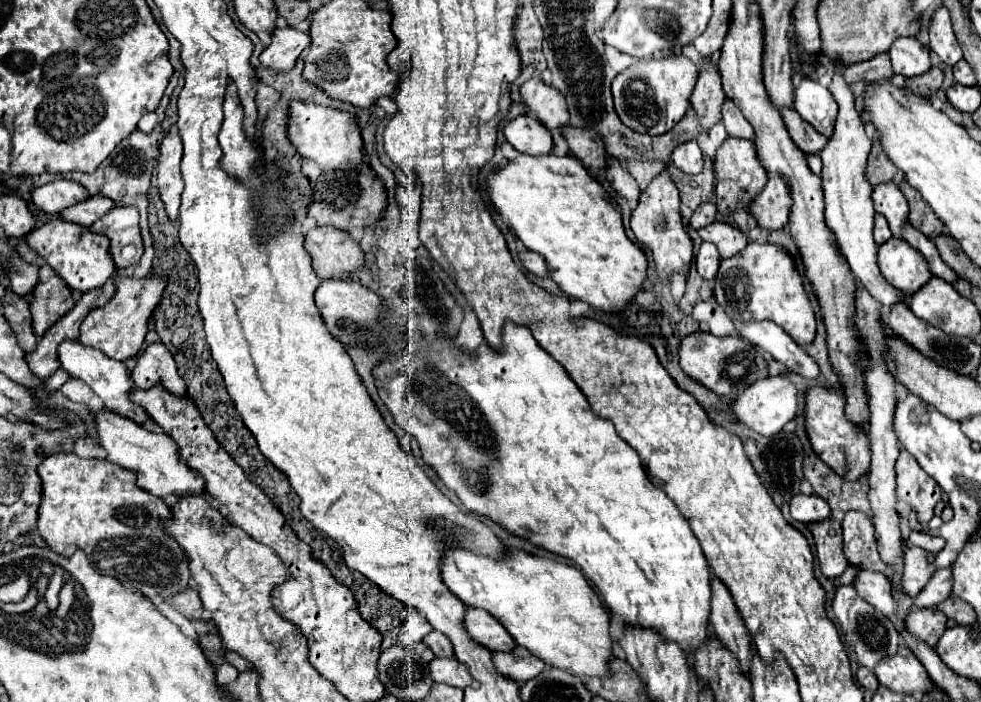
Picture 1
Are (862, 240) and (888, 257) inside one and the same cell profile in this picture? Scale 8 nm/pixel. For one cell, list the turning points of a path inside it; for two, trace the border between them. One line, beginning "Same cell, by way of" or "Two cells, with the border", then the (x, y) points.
Two cells, with the border (876, 214), (873, 233), (875, 243), (878, 245), (878, 266), (881, 275), (887, 283), (890, 283), (897, 291), (900, 291), (900, 294), (909, 297)

